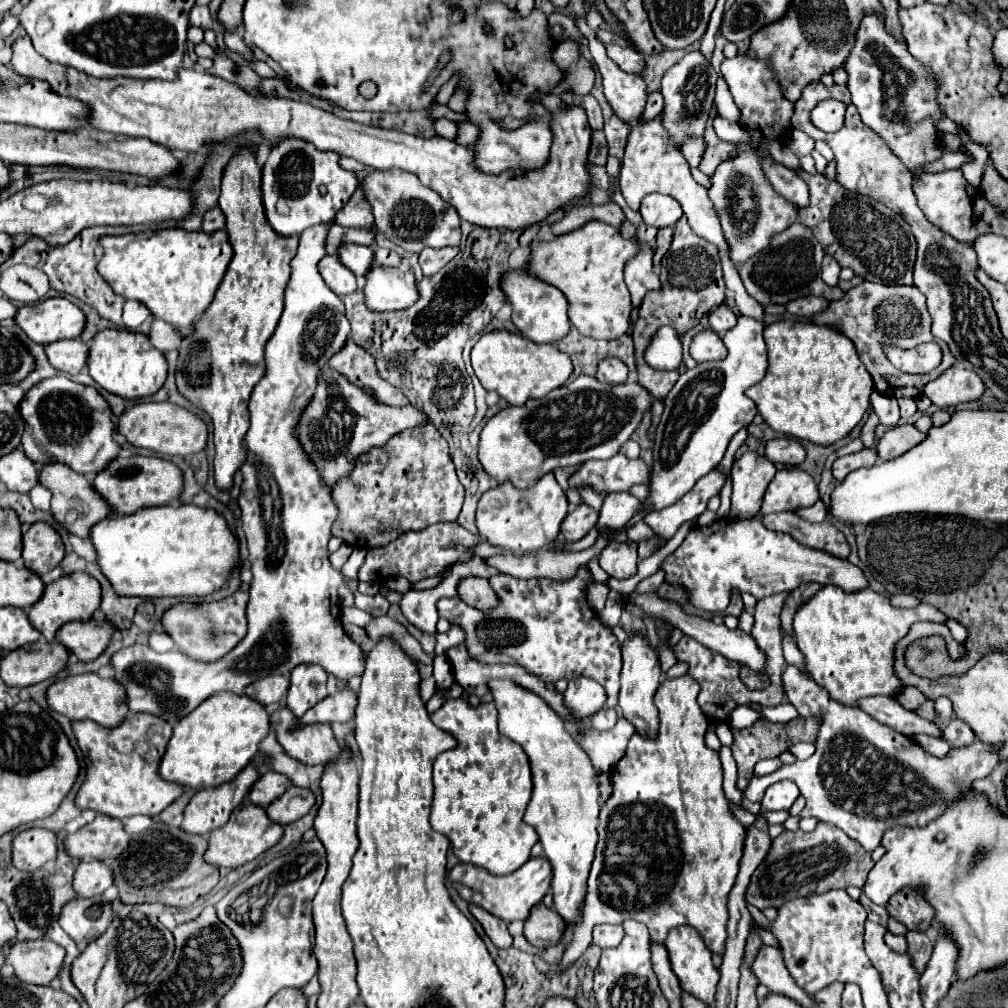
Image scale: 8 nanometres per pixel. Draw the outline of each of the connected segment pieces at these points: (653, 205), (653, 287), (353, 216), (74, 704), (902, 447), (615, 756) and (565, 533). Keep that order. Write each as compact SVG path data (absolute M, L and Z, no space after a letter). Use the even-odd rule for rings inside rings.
M648 195L640 205L640 215L646 225L672 227L682 217L682 207L668 195Z
M640 243L644 249L640 255L632 259L632 263L626 265L626 285L632 295L632 307L640 306L640 301L648 291L658 291L660 289L660 277L652 269L652 255L650 249Z
M356 189L356 193L350 197L350 201L336 213L336 223L344 227L370 227L374 223L372 217L372 205L364 197L364 189Z
M98 673L70 675L66 679L60 679L54 685L50 685L46 697L48 697L48 705L54 711L74 721L76 717L80 717L80 719L92 719L102 727L116 727L128 715L128 705L124 701L124 687L116 679L104 679Z
M912 423L888 429L876 447L880 461L890 461L890 459L906 453L914 445L922 443L924 437L926 437L926 433L920 433Z
M622 717L614 729L610 731L588 731L588 735L580 735L578 743L588 753L592 765L600 771L610 771L620 757L624 757L624 749L634 733L634 727Z
M584 503L578 507L572 507L570 513L566 515L566 519L562 521L562 537L568 543L580 541L592 527L596 527L598 517L600 517L600 513Z

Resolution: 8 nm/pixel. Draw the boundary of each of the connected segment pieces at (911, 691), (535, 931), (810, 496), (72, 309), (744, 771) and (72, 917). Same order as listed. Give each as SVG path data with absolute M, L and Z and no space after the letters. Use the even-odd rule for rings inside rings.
M906 687L906 691L902 691L900 697L896 697L896 699L898 699L900 705L902 705L904 709L908 709L908 711L918 709L918 707L926 701L924 693L920 693L916 687Z
M538 903L524 923L524 937L530 945L538 949L558 945L564 937L564 931L566 921L554 909L548 909L544 903Z
M798 467L778 471L766 489L766 497L758 515L770 515L780 511L796 511L810 507L818 501L818 487L814 479Z
M54 297L20 307L16 323L32 341L48 345L60 339L78 339L86 327L86 315L72 301Z
M794 719L796 725L790 723L770 723L770 721L758 721L756 725L752 725L752 729L732 729L734 733L734 743L732 743L732 753L734 759L738 763L738 781L736 787L740 791L744 791L744 787L748 785L750 777L754 775L754 765L762 759L772 759L782 755L784 751L788 751L794 743L806 741L806 743L814 743L816 737L816 721L812 719L812 729L808 729L808 721L806 719Z
M76 897L62 909L60 927L78 943L80 949L86 949L108 929L112 917L112 901L106 897Z

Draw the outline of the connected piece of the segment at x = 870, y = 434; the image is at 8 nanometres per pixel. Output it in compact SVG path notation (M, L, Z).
M870 413L866 425L862 427L862 441L864 441L864 447L874 447L874 427L878 425L878 419L874 413Z

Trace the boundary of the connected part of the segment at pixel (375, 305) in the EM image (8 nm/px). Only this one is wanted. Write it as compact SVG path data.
M372 265L366 273L364 305L372 311L398 311L418 299L414 275L410 269Z

